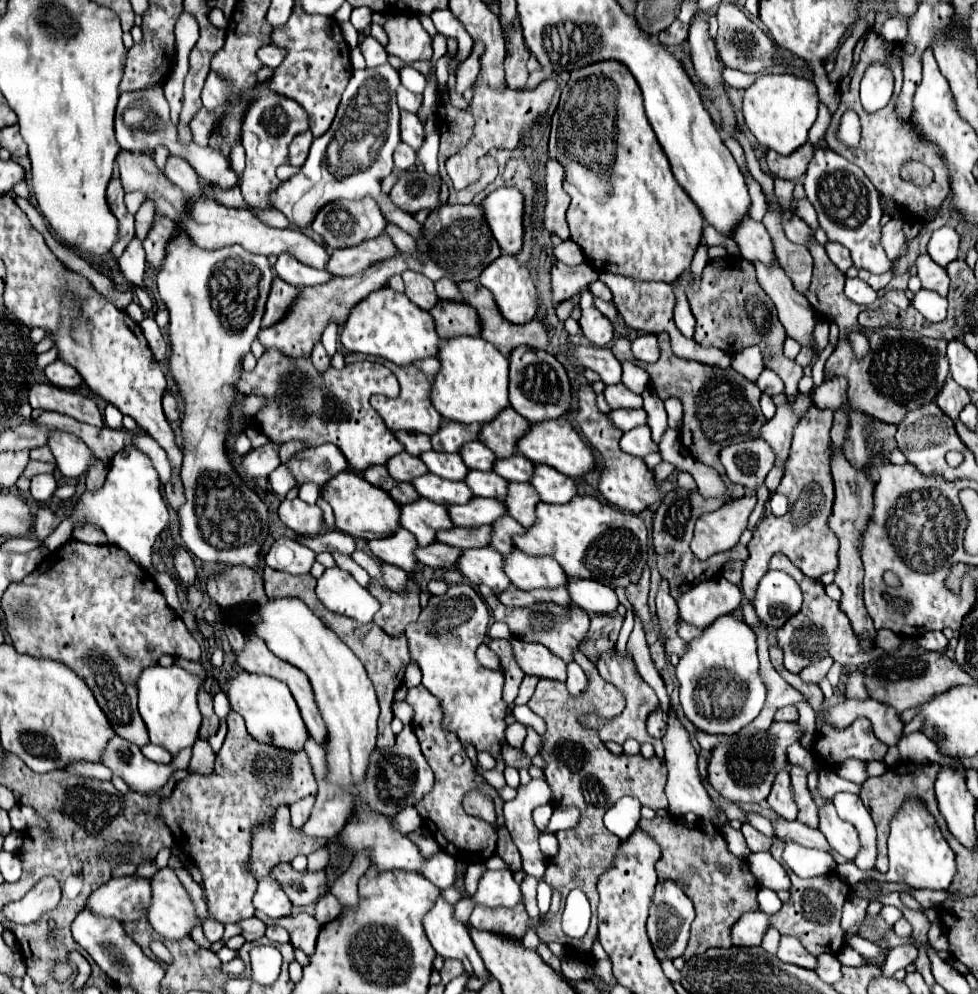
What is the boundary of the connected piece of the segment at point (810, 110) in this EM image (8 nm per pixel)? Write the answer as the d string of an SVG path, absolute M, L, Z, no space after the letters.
M765 75L745 89L743 115L757 141L781 155L791 155L807 143L807 133L817 119L819 99L813 81L795 75Z

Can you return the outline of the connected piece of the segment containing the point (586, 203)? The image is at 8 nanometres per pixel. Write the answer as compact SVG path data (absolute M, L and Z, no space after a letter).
M599 61L571 71L571 79L563 87L559 107L553 115L549 157L565 167L563 187L571 197L571 207L567 211L571 239L583 247L589 263L597 271L621 273L643 281L673 283L689 269L693 253L701 243L703 217L671 175L669 161L647 121L641 89L623 63Z

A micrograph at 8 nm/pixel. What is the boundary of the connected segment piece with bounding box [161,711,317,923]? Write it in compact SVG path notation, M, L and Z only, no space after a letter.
M235 711L227 717L227 737L217 753L215 775L189 775L175 785L171 799L161 803L161 817L173 833L177 847L187 851L203 871L203 889L209 917L221 923L237 923L253 917L251 903L257 881L247 871L251 853L251 827L271 819L279 805L293 805L303 797L317 793L307 753L287 755L275 747L255 743L245 729L243 717Z

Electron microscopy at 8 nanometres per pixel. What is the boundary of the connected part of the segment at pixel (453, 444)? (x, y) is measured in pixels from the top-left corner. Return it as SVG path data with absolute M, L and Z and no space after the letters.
M445 421L441 425L441 429L431 435L431 443L435 451L459 451L465 443L479 439L479 431L481 425L479 423L471 423L471 425L463 425L457 421Z

